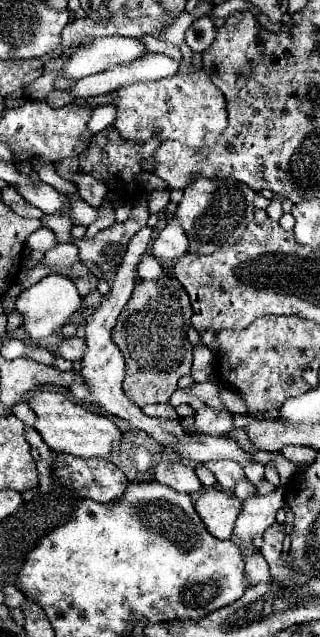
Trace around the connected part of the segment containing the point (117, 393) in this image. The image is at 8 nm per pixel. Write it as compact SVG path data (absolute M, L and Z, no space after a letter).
M142 227L128 243L128 251L116 271L116 279L114 279L114 285L110 289L110 297L96 309L88 315L88 321L86 321L86 355L82 359L82 375L88 383L88 389L90 389L90 395L98 401L98 405L102 409L106 409L110 415L116 415L116 417L122 417L126 419L132 427L138 427L142 431L146 431L152 439L156 439L162 447L168 447L172 449L172 443L176 443L176 439L184 439L184 435L190 435L182 425L180 421L170 421L170 419L154 419L154 417L148 417L142 413L140 407L136 407L132 401L126 399L124 391L122 391L122 377L124 377L124 357L120 353L120 349L112 343L112 327L116 325L116 317L120 315L120 311L124 309L124 305L128 303L130 295L132 295L132 287L134 287L134 273L136 273L136 265L140 263L140 257L144 255L146 247L148 247L148 241L152 239L154 235L154 229L152 227Z

